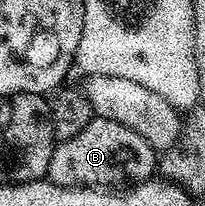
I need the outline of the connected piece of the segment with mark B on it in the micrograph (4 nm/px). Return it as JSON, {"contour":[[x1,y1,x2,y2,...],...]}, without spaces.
{"contour":[[96,116,66,142,57,142,49,161,48,181,66,188,113,188,116,182,140,184,155,170,155,151,152,146,130,129]]}

